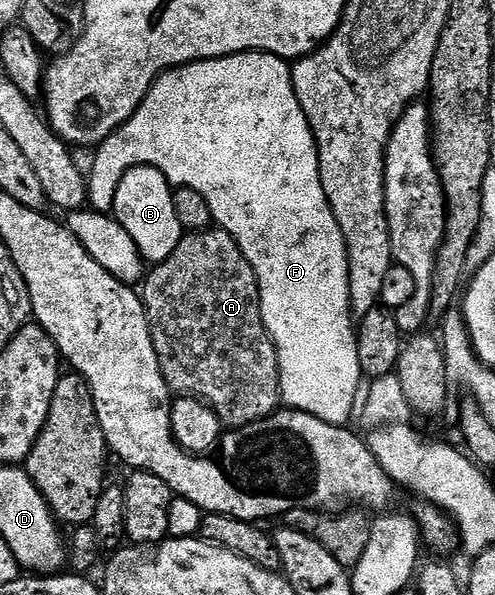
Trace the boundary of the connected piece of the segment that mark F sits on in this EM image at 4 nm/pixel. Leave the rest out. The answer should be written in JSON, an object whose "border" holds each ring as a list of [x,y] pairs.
{"border":[[[234,53],[231,57],[217,57],[207,61],[189,61],[187,65],[175,65],[173,69],[167,69],[154,80],[148,95],[140,103],[138,110],[130,116],[130,120],[125,121],[112,135],[102,140],[102,144],[93,152],[78,151],[73,156],[79,171],[88,175],[86,183],[90,196],[88,205],[95,213],[113,214],[113,197],[120,186],[121,177],[137,165],[151,165],[158,168],[174,187],[200,191],[200,195],[208,199],[208,207],[214,216],[213,224],[221,227],[225,233],[230,233],[232,239],[236,239],[240,251],[244,251],[248,263],[254,268],[260,291],[262,323],[270,332],[278,352],[280,383],[282,384],[281,400],[291,409],[299,409],[308,415],[316,415],[316,419],[324,419],[324,423],[333,425],[346,425],[353,413],[355,416],[356,402],[360,397],[360,386],[363,384],[364,374],[358,354],[356,321],[350,312],[348,251],[344,243],[344,235],[336,223],[336,215],[328,203],[328,195],[324,195],[324,187],[318,170],[318,144],[314,142],[314,133],[310,130],[308,119],[300,107],[300,99],[296,99],[296,91],[292,83],[292,65],[287,58],[277,57],[271,53]]]}

